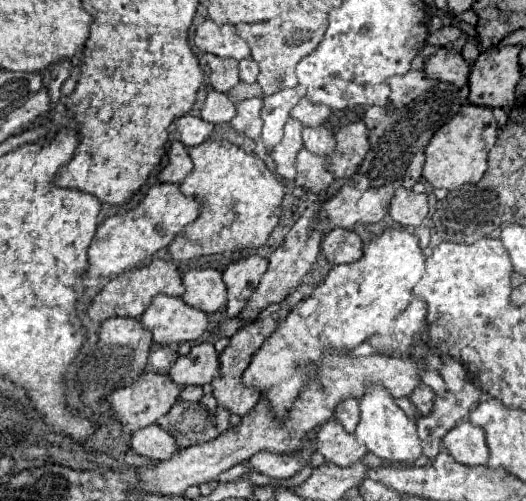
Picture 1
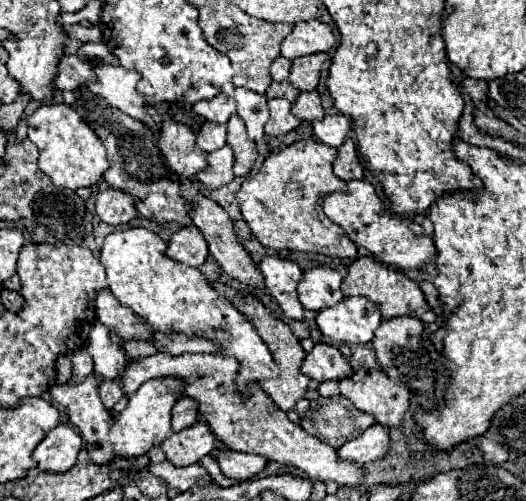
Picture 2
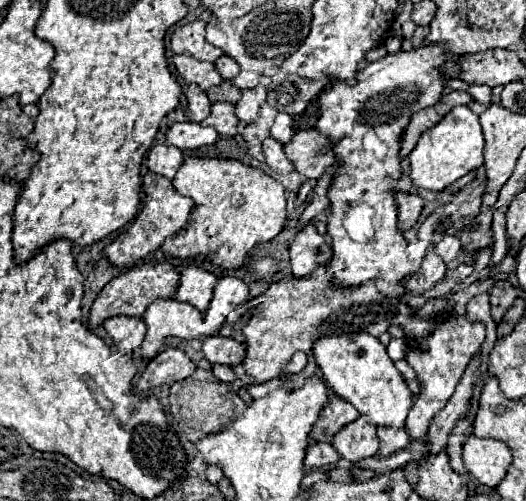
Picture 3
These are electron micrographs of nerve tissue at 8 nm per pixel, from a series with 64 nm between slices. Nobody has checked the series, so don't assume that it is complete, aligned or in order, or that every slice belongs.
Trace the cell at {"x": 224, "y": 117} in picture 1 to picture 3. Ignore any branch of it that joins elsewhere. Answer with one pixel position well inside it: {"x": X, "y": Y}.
{"x": 198, "y": 105}

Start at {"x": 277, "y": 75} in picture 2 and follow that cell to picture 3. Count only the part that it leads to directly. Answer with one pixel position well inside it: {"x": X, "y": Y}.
{"x": 228, "y": 68}

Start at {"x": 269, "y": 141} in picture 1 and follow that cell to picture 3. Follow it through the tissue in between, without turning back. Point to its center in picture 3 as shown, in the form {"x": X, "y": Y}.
{"x": 247, "y": 110}

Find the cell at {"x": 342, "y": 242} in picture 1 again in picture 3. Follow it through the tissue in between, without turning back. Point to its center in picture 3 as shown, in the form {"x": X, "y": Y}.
{"x": 308, "y": 251}

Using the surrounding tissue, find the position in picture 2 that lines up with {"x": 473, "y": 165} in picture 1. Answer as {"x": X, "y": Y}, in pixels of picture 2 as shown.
{"x": 52, "y": 165}

